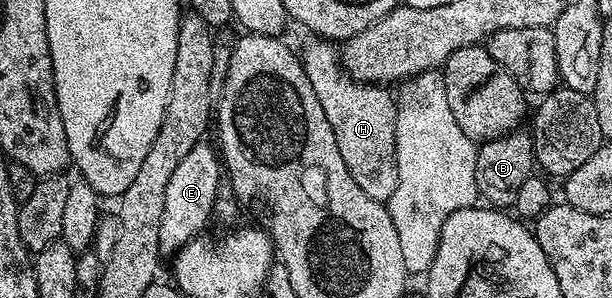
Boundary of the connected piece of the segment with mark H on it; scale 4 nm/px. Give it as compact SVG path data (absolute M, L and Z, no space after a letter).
M309 40L299 50L301 66L307 72L307 80L311 80L311 88L315 88L315 96L319 96L319 104L323 104L323 116L327 116L327 124L335 132L335 144L339 144L339 156L343 156L343 164L347 164L347 172L375 200L388 203L395 192L395 184L399 184L399 168L397 167L397 141L395 140L395 120L397 119L397 99L388 94L386 87L372 82L359 82L344 70L338 47L329 40Z

